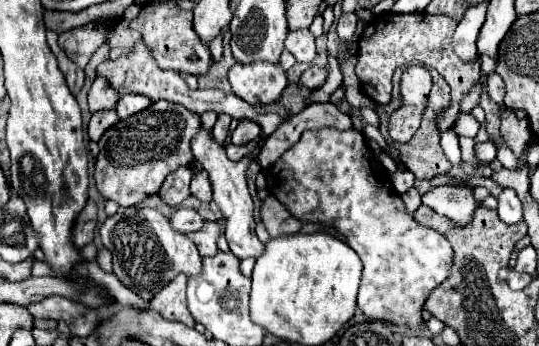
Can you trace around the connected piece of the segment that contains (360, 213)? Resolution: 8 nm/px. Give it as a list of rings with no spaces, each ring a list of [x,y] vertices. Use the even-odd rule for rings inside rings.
[[[333,127],[305,131],[301,139],[291,149],[287,149],[275,165],[271,165],[265,171],[265,175],[267,175],[267,191],[275,195],[295,219],[301,219],[305,223],[315,221],[335,227],[345,237],[347,245],[361,257],[363,273],[361,273],[357,303],[367,319],[385,321],[409,329],[425,327],[425,321],[421,317],[425,299],[441,281],[447,279],[453,249],[441,233],[433,231],[431,227],[419,225],[405,211],[401,195],[393,189],[389,175],[385,173],[377,155],[369,149],[363,133],[359,133],[357,129],[339,133]]]

